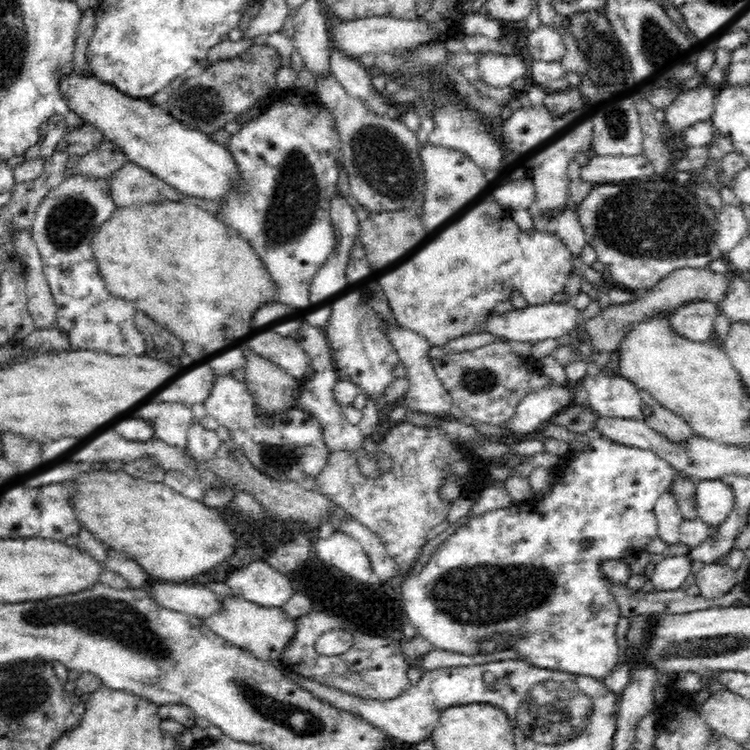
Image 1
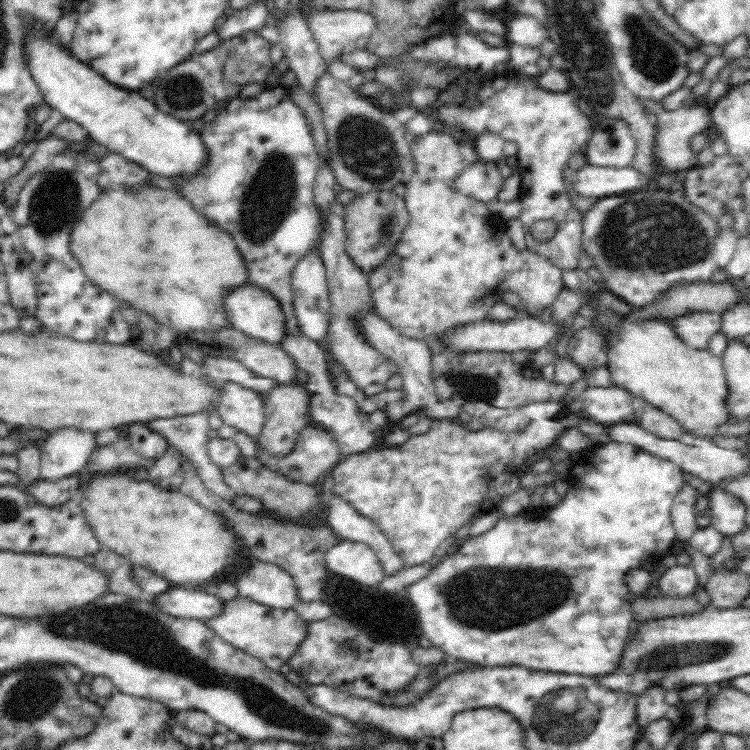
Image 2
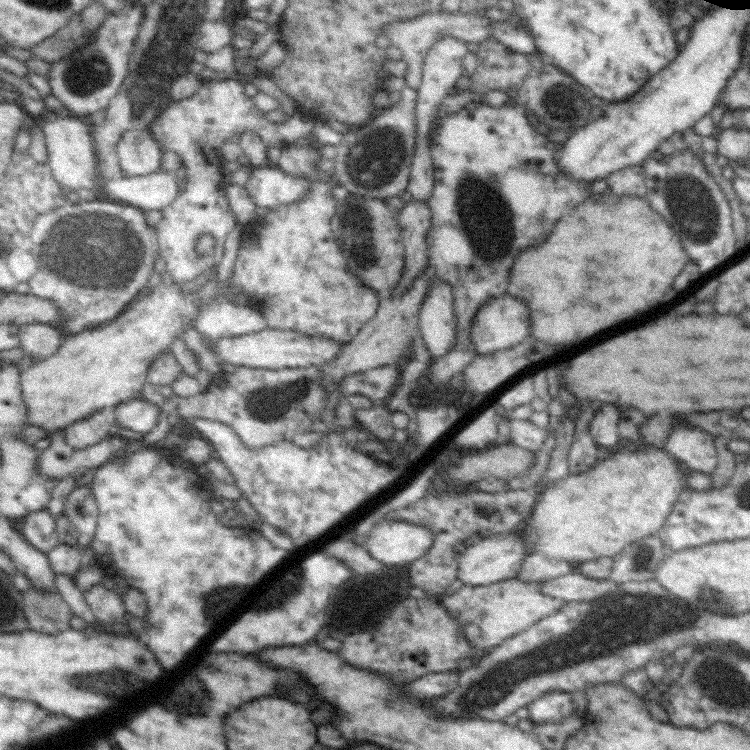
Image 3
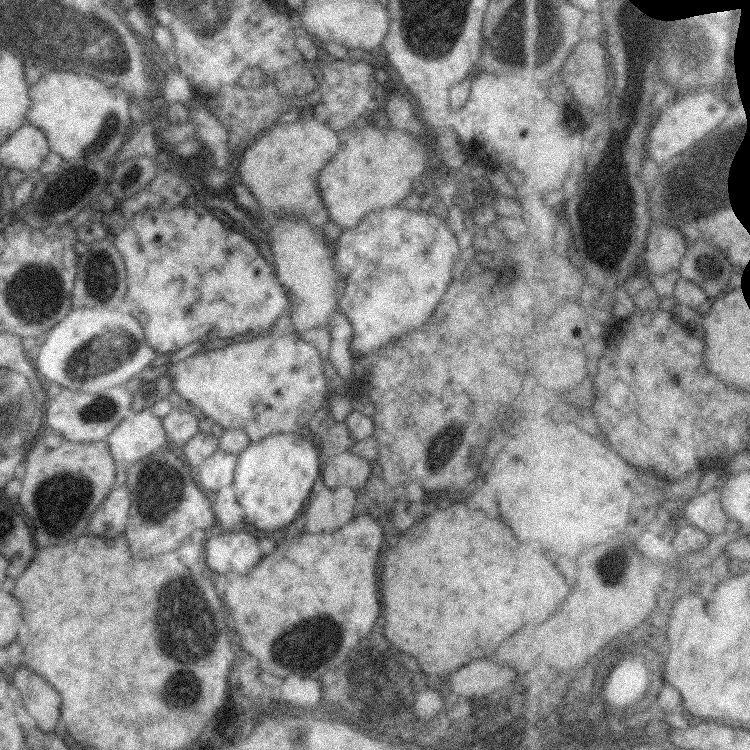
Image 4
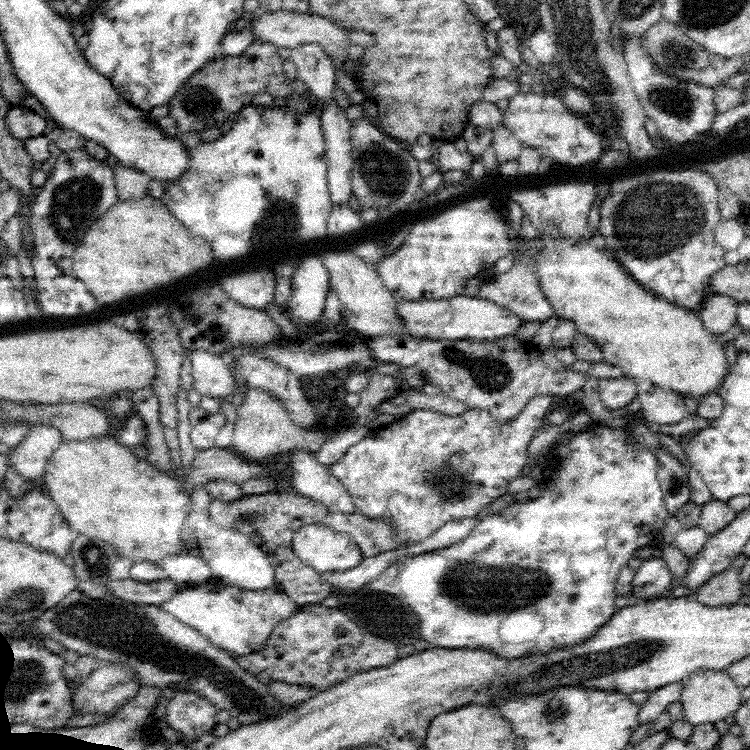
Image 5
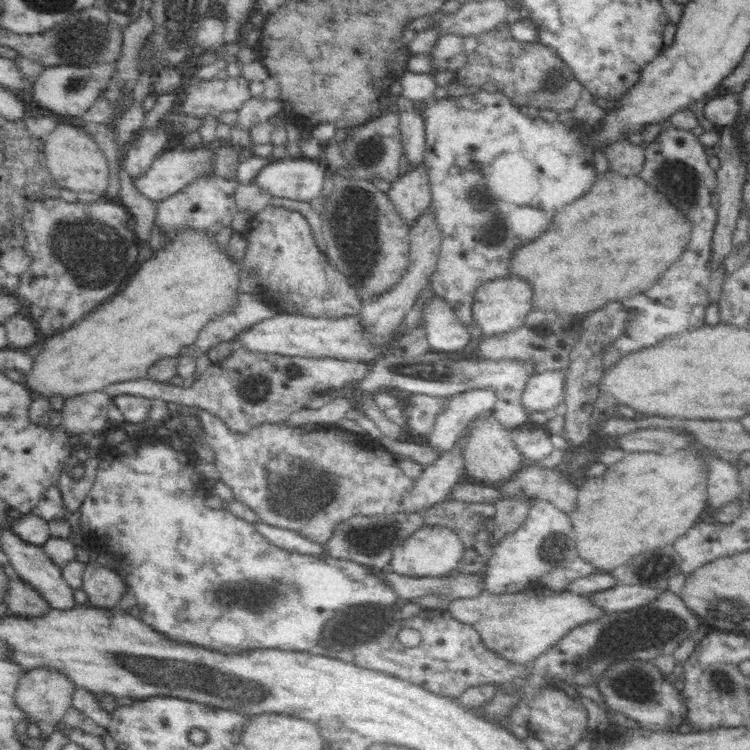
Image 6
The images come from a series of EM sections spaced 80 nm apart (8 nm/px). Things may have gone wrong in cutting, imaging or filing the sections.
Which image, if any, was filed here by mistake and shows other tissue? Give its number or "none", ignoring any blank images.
4

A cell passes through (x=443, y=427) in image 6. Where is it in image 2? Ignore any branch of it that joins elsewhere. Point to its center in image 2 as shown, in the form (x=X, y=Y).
(x=231, y=372)

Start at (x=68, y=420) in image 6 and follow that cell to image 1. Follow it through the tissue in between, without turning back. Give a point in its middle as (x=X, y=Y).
(x=664, y=421)

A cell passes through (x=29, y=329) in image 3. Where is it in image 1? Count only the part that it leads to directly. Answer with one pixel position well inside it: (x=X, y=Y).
(x=696, y=321)

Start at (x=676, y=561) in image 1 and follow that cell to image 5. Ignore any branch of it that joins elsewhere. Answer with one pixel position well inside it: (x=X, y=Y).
(x=653, y=576)

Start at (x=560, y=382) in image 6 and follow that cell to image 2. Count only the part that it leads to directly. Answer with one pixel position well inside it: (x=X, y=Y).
(x=240, y=408)

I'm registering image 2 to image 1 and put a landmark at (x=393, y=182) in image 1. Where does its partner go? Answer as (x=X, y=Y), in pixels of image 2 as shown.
(x=374, y=168)

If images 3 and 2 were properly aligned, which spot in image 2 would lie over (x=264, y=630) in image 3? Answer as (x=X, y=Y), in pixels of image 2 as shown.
(x=487, y=645)

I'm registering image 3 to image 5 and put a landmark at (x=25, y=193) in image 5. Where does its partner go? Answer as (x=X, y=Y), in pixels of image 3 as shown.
(x=738, y=189)

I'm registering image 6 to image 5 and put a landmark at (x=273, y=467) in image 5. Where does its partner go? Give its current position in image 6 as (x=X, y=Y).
(x=473, y=479)

